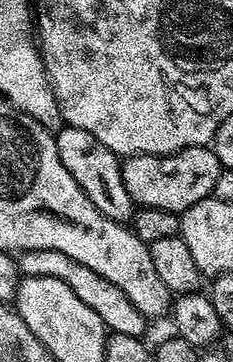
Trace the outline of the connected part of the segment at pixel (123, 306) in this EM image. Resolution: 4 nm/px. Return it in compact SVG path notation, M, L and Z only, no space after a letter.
M56 250L22 251L18 255L17 265L20 275L29 278L49 276L57 280L65 280L65 284L69 284L69 288L73 288L73 292L77 292L78 298L85 300L85 304L89 304L89 308L93 308L93 312L97 312L97 316L101 316L101 320L110 333L124 334L134 338L143 338L146 335L149 319L132 304L129 296L125 296L125 292L121 292L121 288L117 288L117 284L105 280L105 276L97 276L97 272L93 272L93 268L85 268L85 264L77 264L77 260Z

